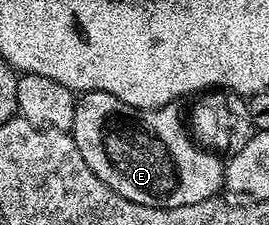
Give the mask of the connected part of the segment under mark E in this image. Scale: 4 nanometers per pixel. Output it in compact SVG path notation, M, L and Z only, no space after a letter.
M104 91L83 93L76 101L76 115L72 136L84 163L112 187L124 199L140 203L144 207L188 207L188 203L211 200L214 193L224 185L224 161L217 153L211 153L193 136L186 134L177 104L165 105L162 109L133 109L128 103L108 95Z

